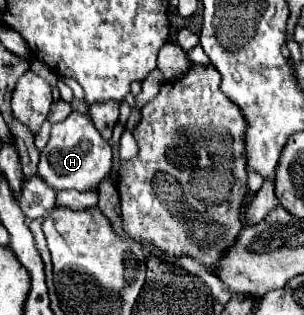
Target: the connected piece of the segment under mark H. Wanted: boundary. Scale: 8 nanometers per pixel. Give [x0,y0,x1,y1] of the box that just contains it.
[38,112,112,192]

